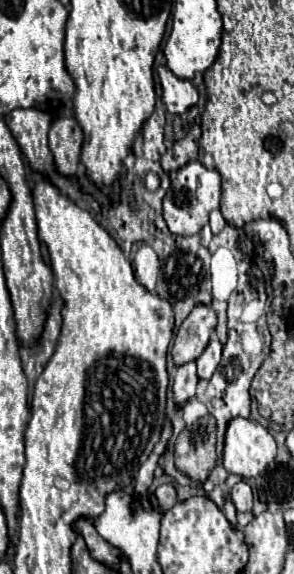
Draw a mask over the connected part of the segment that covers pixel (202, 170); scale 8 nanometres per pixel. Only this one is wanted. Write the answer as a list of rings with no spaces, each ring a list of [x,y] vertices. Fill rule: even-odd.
[[[199,160],[187,162],[177,170],[167,196],[163,198],[163,218],[171,234],[193,236],[209,222],[209,212],[219,206],[221,198],[221,174],[217,170],[207,170]]]

